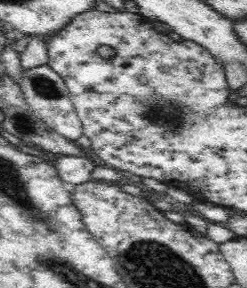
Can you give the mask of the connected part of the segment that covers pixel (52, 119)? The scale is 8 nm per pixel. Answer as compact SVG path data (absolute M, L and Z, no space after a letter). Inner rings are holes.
M48 64L27 68L18 73L18 86L25 97L25 103L37 118L41 119L57 134L69 140L77 140L83 135L82 122L69 98L65 81Z

